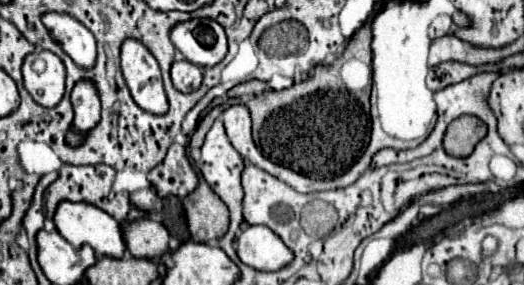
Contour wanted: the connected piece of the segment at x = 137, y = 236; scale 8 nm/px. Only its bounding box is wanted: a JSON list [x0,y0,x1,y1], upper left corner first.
[123,218,169,258]

